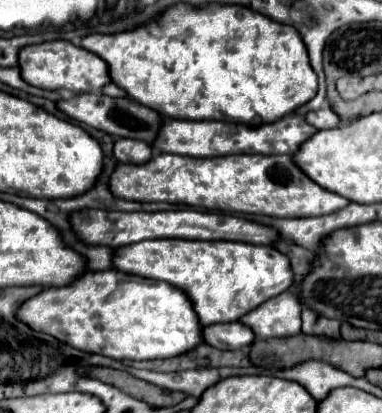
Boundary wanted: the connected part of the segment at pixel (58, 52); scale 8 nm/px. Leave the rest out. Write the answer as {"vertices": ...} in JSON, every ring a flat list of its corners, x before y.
{"vertices":[[55,39,55,41,23,47,19,51,19,67,21,67,21,77,29,85,49,89,49,91,69,89,73,93,87,93,93,89,101,89,111,81,107,63,101,57,93,55,91,51,83,47,75,47,71,41,65,41,65,39]]}

